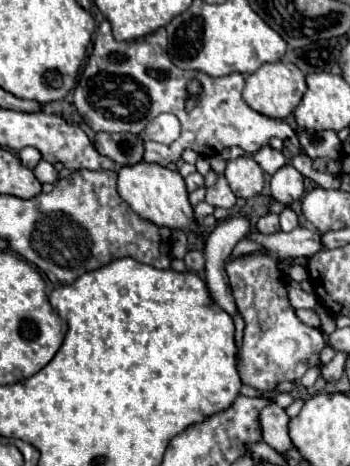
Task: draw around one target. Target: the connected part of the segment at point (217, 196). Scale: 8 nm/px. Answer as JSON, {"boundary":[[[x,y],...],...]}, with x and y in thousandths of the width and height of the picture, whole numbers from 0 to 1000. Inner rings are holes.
{"boundary":[[[626,376],[626,384],[620,384],[620,393],[609,401],[591,401],[586,431],[597,440],[609,440],[609,444],[643,444],[643,448],[660,448],[671,440],[671,418],[654,406],[637,376]]]}

